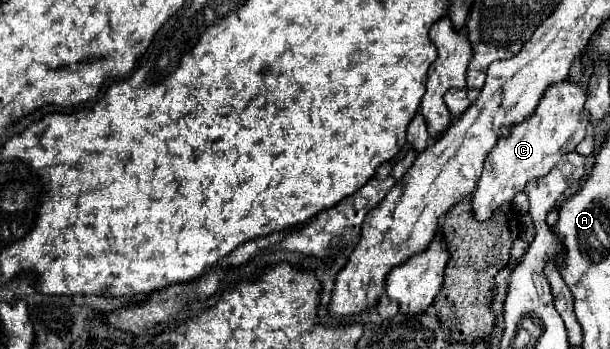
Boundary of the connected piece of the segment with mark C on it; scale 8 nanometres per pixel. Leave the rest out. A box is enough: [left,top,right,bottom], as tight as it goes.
[472,79,590,221]

